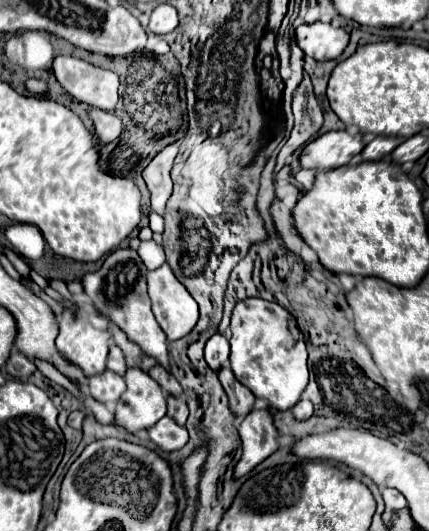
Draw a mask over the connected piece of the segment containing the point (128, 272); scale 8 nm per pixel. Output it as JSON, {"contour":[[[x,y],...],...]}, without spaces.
{"contour":[[[117,248],[113,250],[103,266],[97,272],[91,272],[83,278],[85,294],[89,300],[99,308],[101,314],[109,316],[111,322],[115,322],[135,344],[141,346],[141,350],[153,358],[161,366],[167,366],[167,346],[165,346],[165,332],[157,324],[153,312],[151,312],[151,300],[147,294],[147,268],[143,260],[137,256],[137,250],[133,248]]]}

